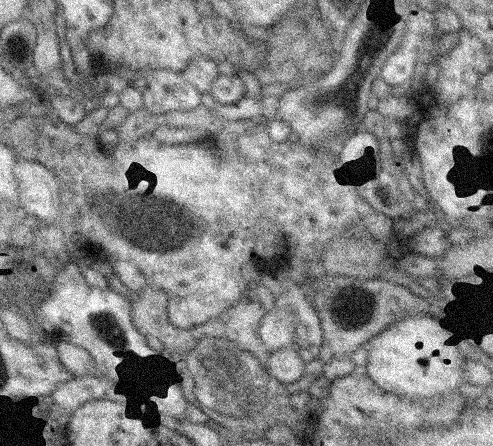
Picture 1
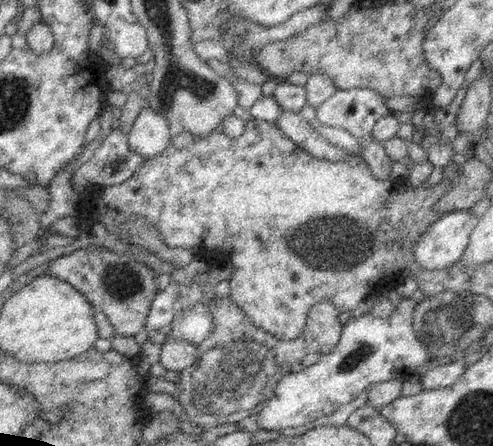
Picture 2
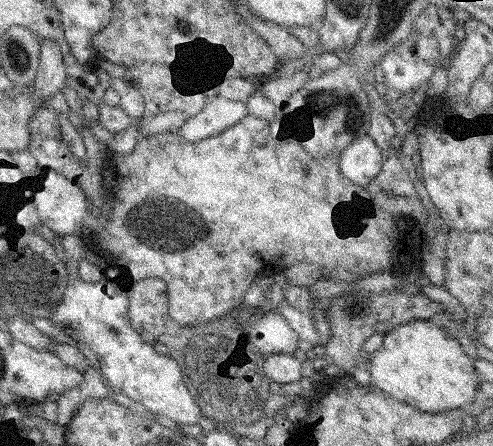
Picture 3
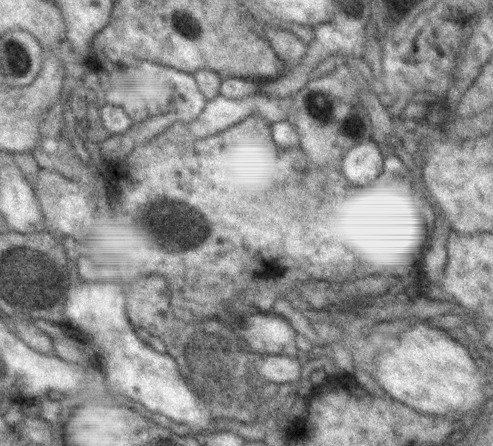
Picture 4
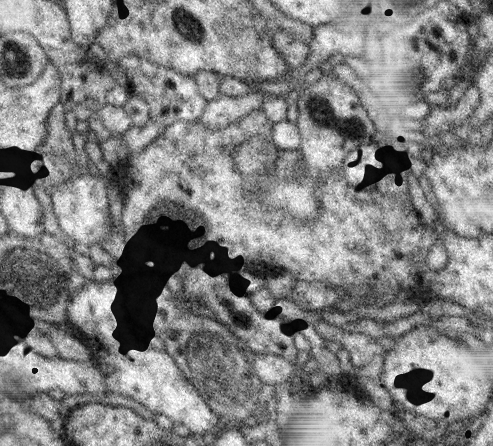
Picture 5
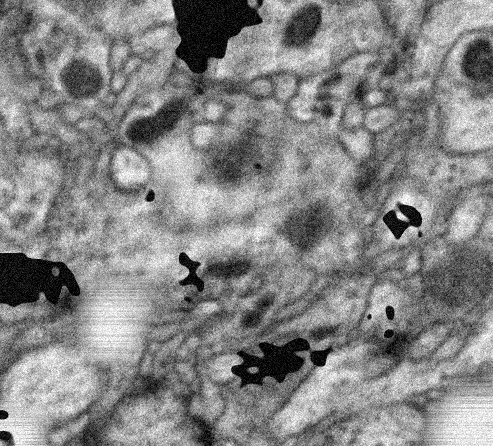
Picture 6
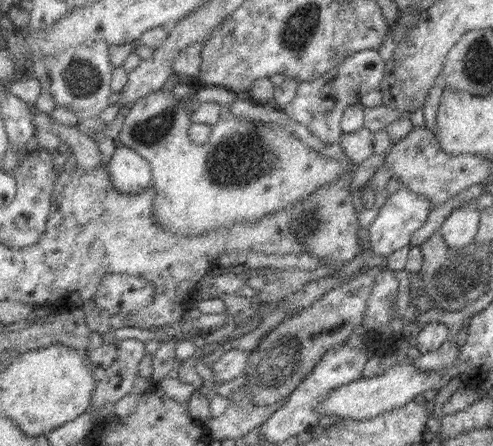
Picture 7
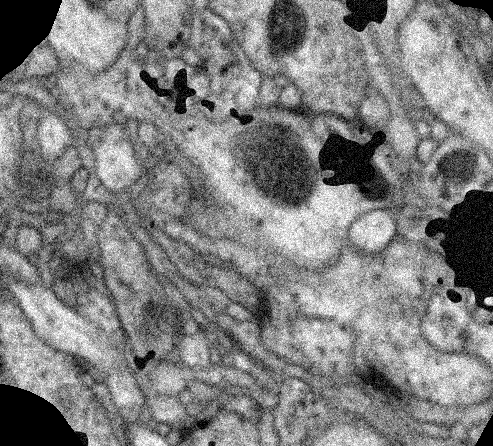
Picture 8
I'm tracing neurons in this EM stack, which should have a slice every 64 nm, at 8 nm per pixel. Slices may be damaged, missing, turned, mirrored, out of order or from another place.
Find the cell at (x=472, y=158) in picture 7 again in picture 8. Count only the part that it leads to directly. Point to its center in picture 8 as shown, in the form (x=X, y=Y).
(x=263, y=167)

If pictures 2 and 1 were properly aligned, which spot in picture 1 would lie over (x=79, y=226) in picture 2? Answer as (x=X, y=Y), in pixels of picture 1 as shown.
(x=408, y=262)

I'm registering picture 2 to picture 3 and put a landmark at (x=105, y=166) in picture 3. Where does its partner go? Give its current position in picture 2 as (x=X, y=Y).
(x=396, y=199)

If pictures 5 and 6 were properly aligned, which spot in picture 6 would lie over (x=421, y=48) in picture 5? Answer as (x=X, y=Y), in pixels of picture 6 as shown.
(x=71, y=48)

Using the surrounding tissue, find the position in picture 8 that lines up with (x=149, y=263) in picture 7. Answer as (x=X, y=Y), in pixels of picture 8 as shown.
(x=315, y=302)

